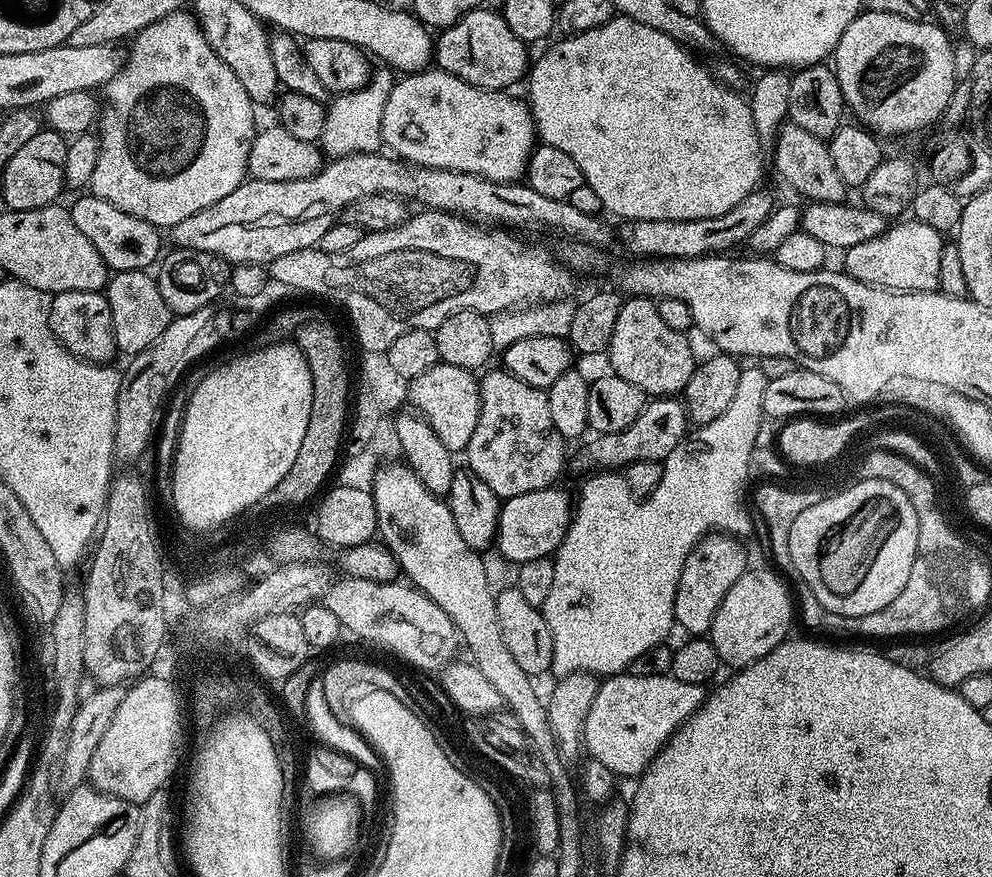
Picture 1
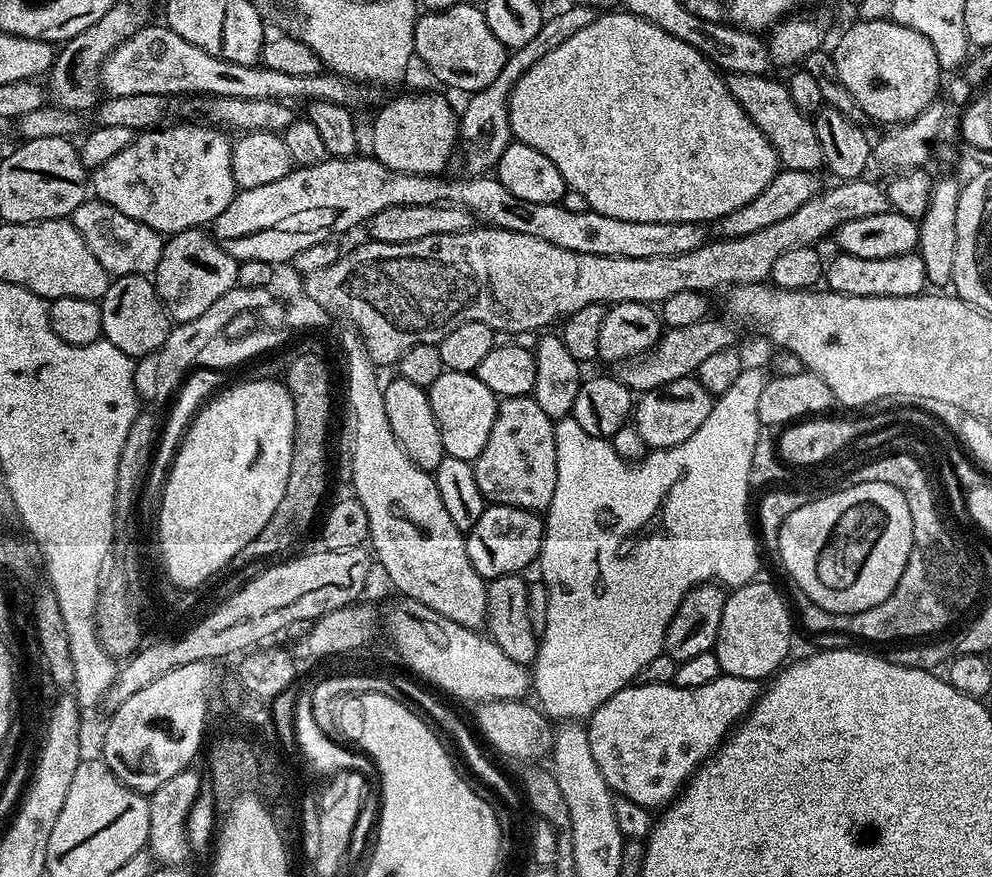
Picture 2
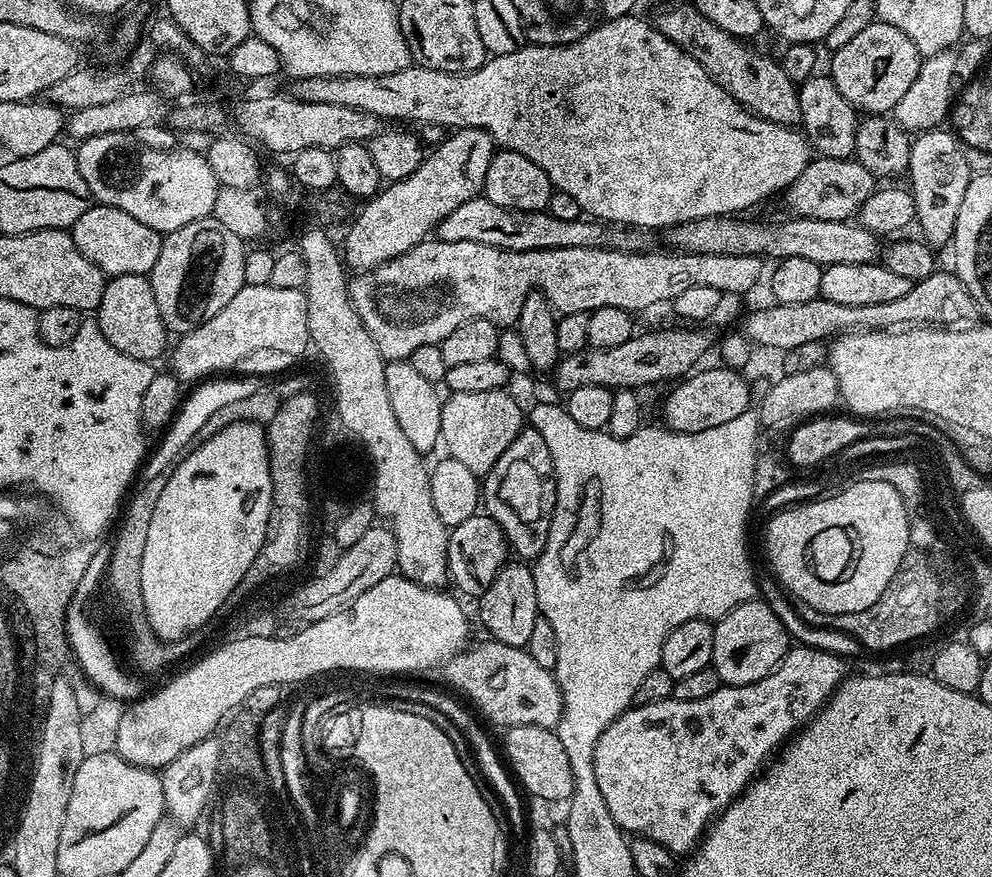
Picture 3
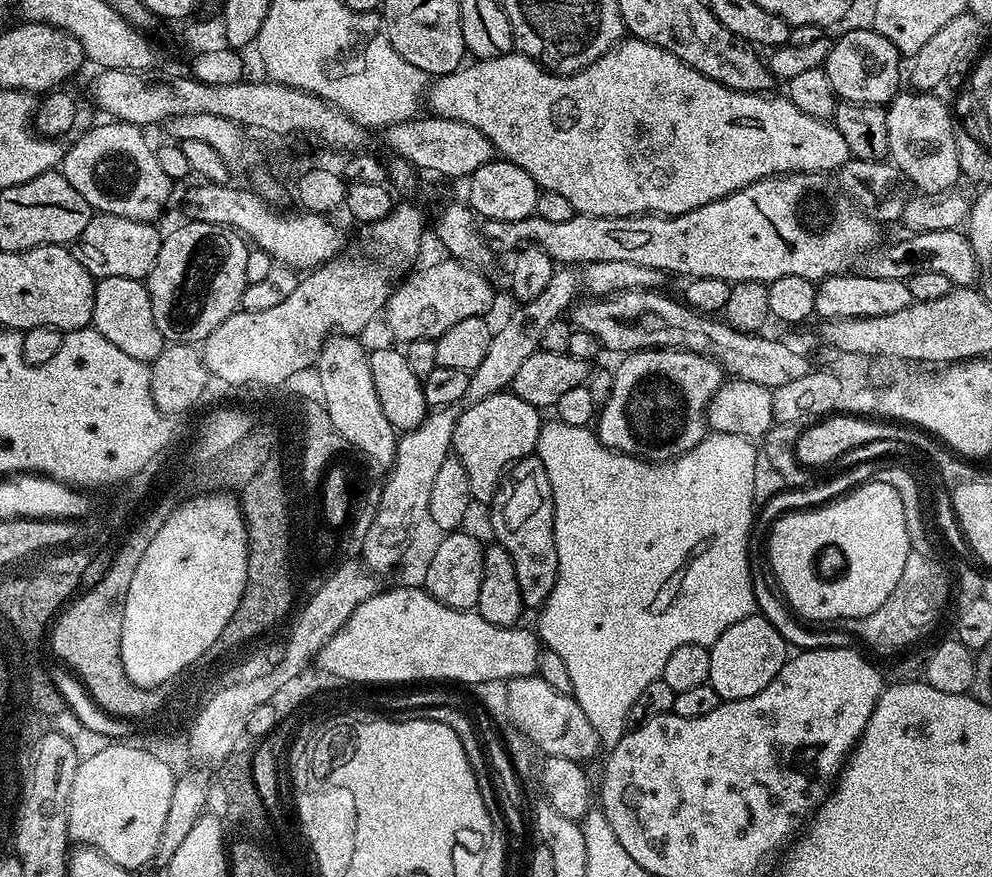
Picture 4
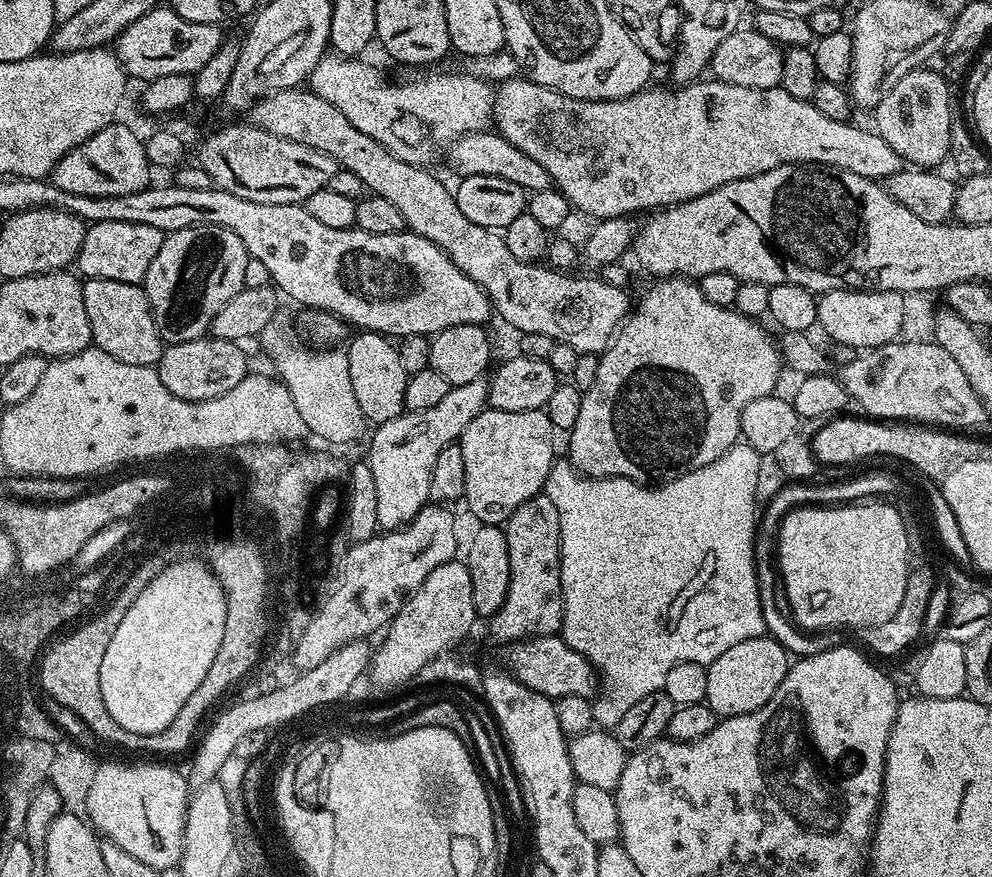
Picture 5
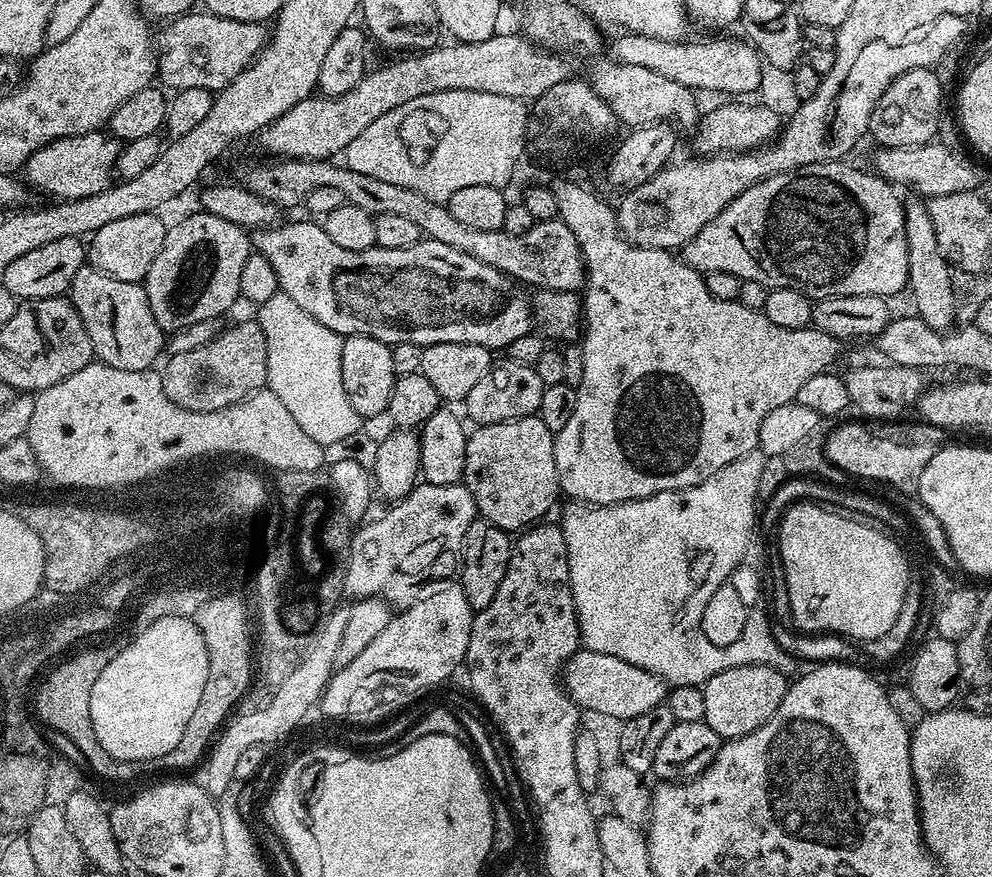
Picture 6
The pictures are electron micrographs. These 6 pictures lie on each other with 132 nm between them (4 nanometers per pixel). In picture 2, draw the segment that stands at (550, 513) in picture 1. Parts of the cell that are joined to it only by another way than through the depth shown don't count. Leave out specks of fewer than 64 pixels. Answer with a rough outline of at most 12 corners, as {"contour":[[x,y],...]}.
{"contour":[[489,503],[464,541],[486,582],[537,563],[544,516]]}

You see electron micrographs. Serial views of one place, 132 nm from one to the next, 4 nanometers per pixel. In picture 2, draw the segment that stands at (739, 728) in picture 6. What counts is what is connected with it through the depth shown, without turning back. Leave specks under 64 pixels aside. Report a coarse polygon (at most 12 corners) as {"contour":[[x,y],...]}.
{"contour":[[774,585],[725,595],[714,649],[723,675],[764,682],[792,648]]}

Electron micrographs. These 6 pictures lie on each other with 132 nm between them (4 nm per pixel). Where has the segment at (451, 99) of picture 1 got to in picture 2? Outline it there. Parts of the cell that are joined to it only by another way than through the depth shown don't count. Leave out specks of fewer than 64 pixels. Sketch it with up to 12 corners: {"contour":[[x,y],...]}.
{"contour":[[432,92],[400,96],[372,124],[390,170],[443,173],[458,112]]}

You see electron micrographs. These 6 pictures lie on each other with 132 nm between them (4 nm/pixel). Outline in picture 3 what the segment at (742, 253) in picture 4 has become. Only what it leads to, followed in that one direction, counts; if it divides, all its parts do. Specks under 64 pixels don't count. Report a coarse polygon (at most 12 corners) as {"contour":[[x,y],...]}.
{"contour":[[482,194],[450,210],[437,240],[502,250],[641,251],[641,233],[595,218],[562,222]]}

